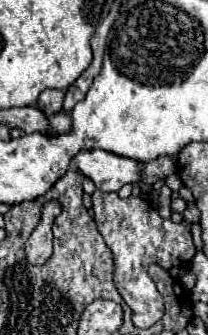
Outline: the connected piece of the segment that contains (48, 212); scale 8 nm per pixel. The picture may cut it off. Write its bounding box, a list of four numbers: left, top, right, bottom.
[25,201,61,265]

